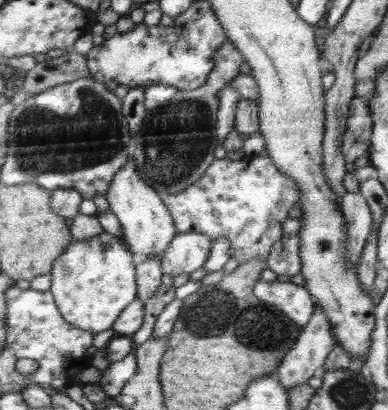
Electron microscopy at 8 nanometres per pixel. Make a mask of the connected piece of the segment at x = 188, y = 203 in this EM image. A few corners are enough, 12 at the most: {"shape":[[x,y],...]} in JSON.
{"shape":[[258,155],[162,199],[178,233],[267,260],[301,191]]}

